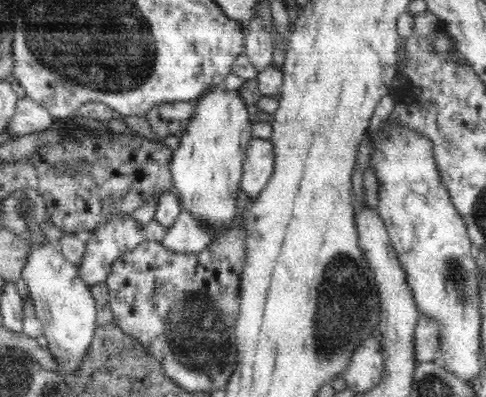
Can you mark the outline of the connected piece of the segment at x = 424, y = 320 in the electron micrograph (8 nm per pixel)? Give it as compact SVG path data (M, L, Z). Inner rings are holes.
M425 314L418 317L414 329L414 352L416 364L427 363L433 360L438 350L440 338L440 323L432 320Z

